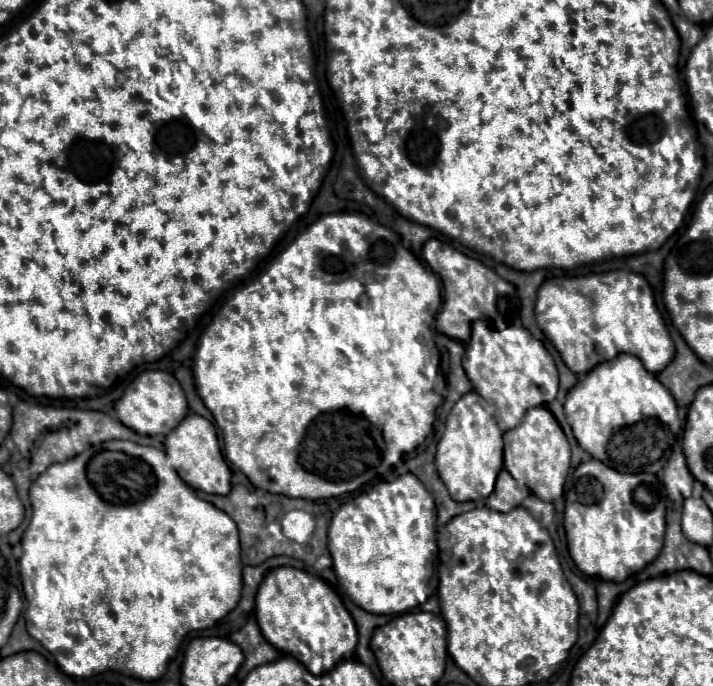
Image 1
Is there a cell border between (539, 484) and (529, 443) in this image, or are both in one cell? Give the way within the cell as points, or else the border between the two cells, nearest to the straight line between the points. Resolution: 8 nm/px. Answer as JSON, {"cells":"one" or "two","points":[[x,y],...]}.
{"cells":"one","points":[[533,478]]}

